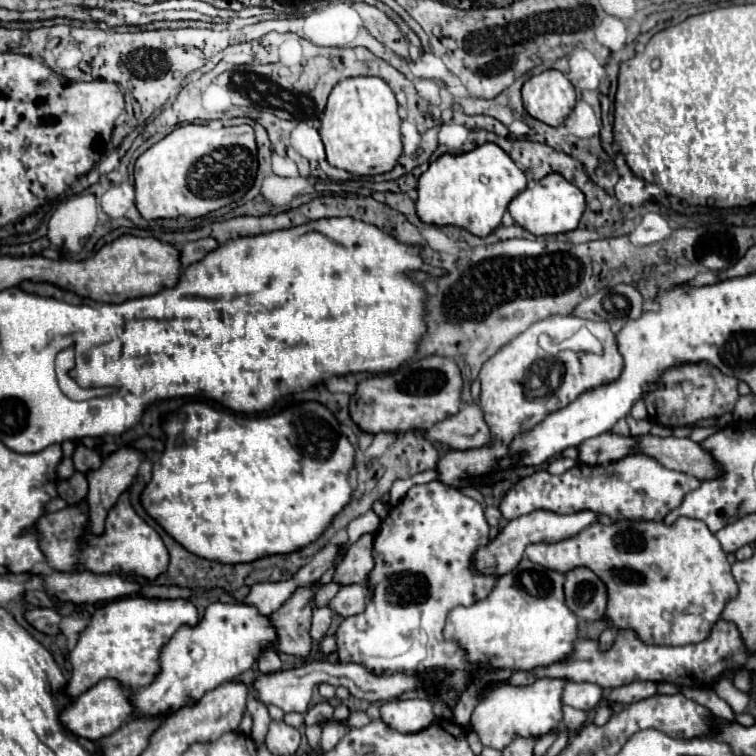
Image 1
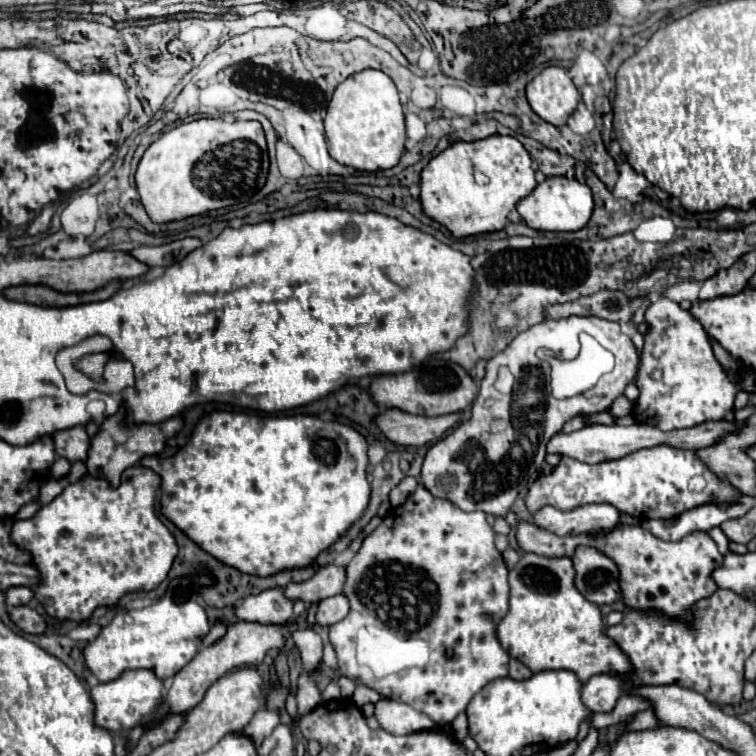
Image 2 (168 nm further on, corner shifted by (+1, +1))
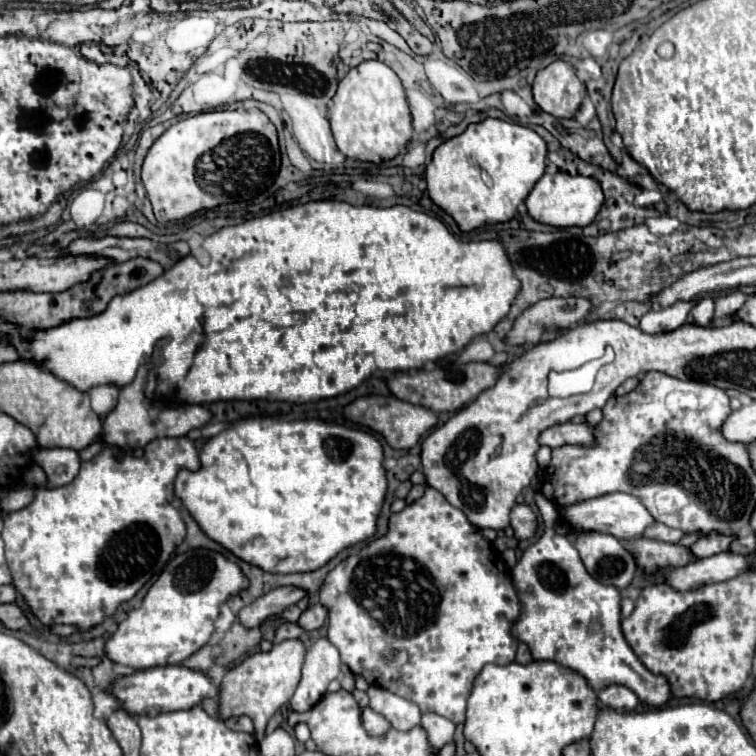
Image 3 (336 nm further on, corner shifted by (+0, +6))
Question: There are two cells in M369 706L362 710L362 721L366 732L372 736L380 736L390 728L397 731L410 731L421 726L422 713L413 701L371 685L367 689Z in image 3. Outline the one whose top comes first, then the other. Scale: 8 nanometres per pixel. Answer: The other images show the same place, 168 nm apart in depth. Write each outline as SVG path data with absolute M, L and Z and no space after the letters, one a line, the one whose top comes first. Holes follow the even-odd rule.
M374 685L367 689L367 696L371 709L386 718L391 728L405 732L421 726L423 714L413 701Z
M370 706L362 710L362 721L366 732L372 736L380 736L391 728L390 723Z

